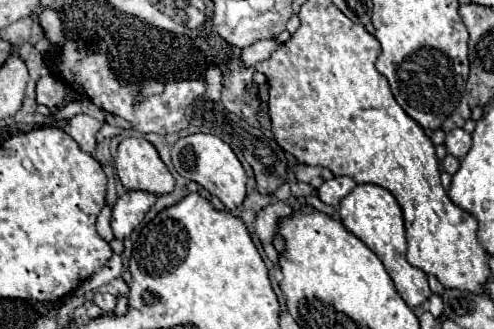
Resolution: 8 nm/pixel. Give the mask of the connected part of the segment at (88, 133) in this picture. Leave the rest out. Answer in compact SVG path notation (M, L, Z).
M75 115L65 123L65 131L79 143L79 147L87 153L95 153L97 149L97 133L103 127L103 121L89 115Z

